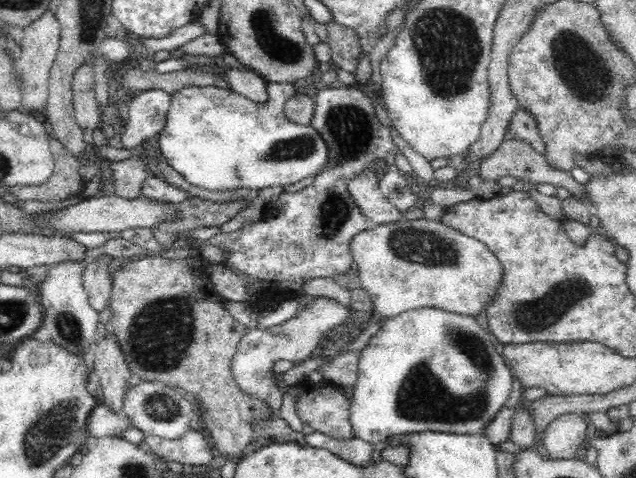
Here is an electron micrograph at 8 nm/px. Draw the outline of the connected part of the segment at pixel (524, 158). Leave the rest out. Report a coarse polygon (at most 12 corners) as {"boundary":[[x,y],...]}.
{"boundary":[[506,138],[479,166],[477,198],[503,192],[501,176],[581,194],[570,173],[553,169],[527,141]]}

